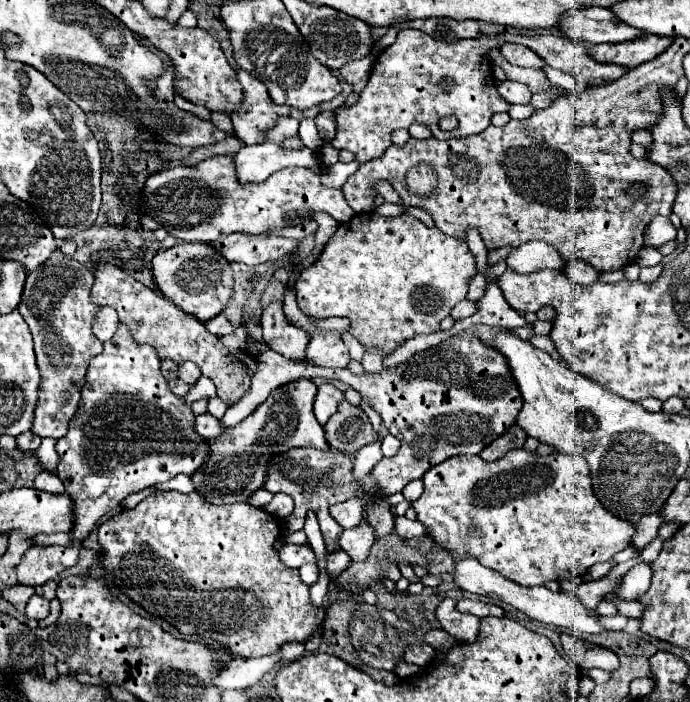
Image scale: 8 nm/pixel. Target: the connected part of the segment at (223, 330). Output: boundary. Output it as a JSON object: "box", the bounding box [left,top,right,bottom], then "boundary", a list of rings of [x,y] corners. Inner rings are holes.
{"box":[205,314,235,336],"boundary":[[[223,314],[215,316],[215,320],[209,320],[205,326],[215,336],[225,336],[225,334],[233,334],[235,332],[235,328],[229,324],[229,320]]]}

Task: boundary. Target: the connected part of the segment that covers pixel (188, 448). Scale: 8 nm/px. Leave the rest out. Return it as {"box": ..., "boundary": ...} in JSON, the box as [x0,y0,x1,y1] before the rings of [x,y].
{"box":[15,324,209,588],"boundary":[[[119,324],[115,336],[105,342],[105,350],[103,350],[99,356],[95,356],[95,358],[91,360],[91,364],[89,364],[89,368],[87,368],[87,382],[85,382],[85,386],[83,386],[83,390],[81,390],[81,404],[79,404],[75,416],[71,418],[71,424],[69,424],[67,434],[57,440],[57,452],[59,452],[59,456],[61,456],[61,462],[59,462],[59,466],[57,466],[57,476],[61,478],[61,482],[63,482],[63,486],[65,486],[65,492],[71,494],[71,498],[75,500],[75,532],[69,532],[69,536],[71,536],[71,540],[75,540],[75,544],[73,544],[73,546],[31,546],[31,548],[25,552],[25,556],[23,556],[21,564],[19,564],[19,568],[15,568],[17,578],[19,578],[19,584],[39,588],[39,586],[43,586],[47,580],[57,578],[63,570],[75,566],[77,560],[79,560],[81,542],[91,534],[91,530],[95,528],[95,524],[97,524],[107,512],[111,512],[113,508],[117,508],[129,494],[139,492],[139,490],[143,490],[143,488],[147,488],[147,486],[153,486],[153,484],[159,484],[159,482],[167,482],[169,478],[177,476],[179,472],[191,476],[199,466],[203,466],[203,464],[207,462],[207,456],[209,456],[209,446],[207,446],[207,442],[205,442],[199,434],[195,434],[195,430],[193,430],[193,420],[195,420],[195,414],[191,412],[191,406],[185,404],[185,402],[181,402],[179,396],[175,396],[175,394],[169,390],[167,380],[161,376],[161,360],[159,360],[155,348],[135,344],[135,340],[133,340],[131,334],[127,332],[127,328],[125,328],[123,324]]]}

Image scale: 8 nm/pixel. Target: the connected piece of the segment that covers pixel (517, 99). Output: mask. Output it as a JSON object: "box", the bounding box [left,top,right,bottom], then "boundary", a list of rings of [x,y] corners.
{"box":[497,80,531,104],"boundary":[[[503,80],[497,84],[497,92],[509,104],[529,104],[531,100],[531,90],[521,82]]]}

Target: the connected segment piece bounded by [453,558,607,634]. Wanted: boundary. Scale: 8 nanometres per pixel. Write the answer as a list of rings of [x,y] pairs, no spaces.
[[[453,558],[455,560],[455,582],[459,588],[471,592],[471,594],[479,594],[479,596],[487,596],[491,600],[501,600],[509,606],[513,606],[515,610],[523,612],[525,616],[543,622],[543,624],[551,624],[551,626],[559,626],[559,628],[571,628],[577,632],[585,632],[585,634],[601,634],[607,632],[601,624],[599,624],[599,616],[595,610],[589,610],[587,606],[581,604],[581,600],[569,592],[551,592],[545,586],[519,586],[511,580],[505,580],[503,576],[499,576],[499,572],[493,572],[485,566],[481,566],[475,558]]]

